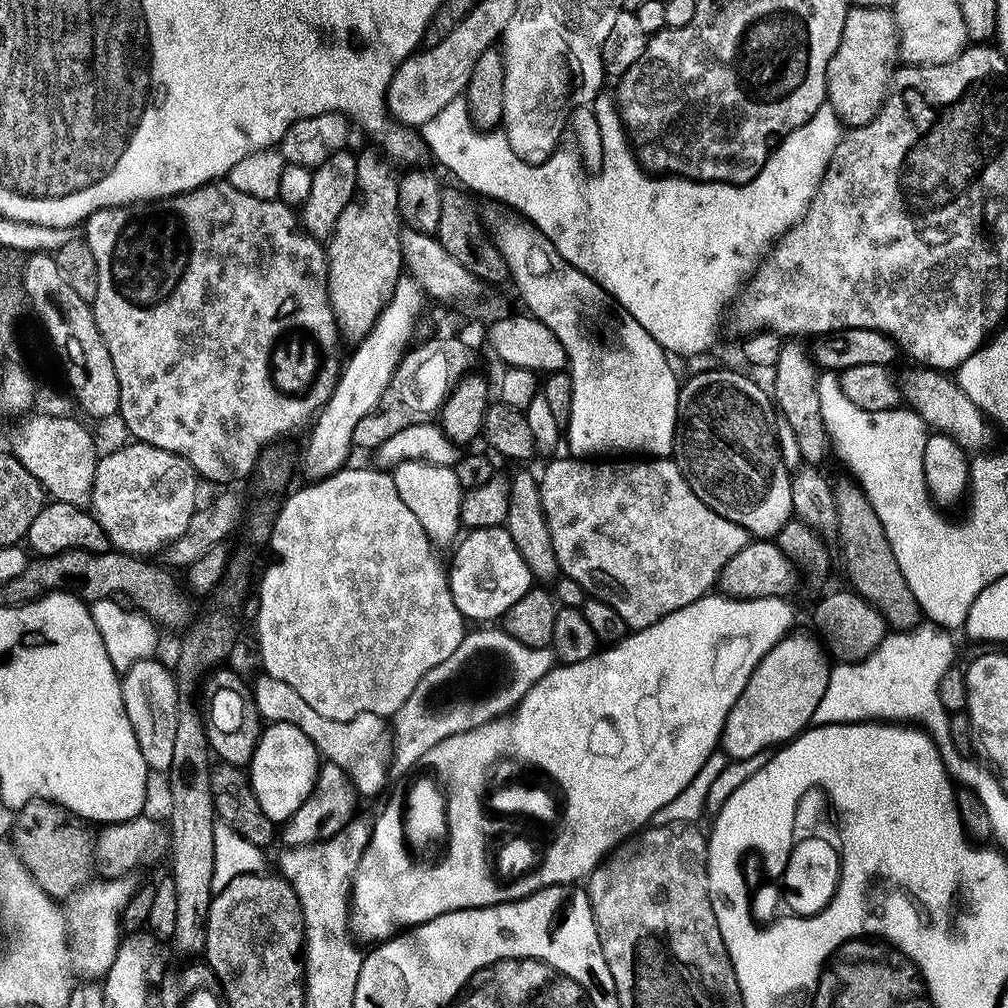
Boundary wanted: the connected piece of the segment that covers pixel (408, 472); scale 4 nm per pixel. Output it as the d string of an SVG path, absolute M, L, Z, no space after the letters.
M421 460L404 461L390 472L394 487L402 502L414 513L414 518L422 522L422 530L432 539L433 545L451 545L457 539L456 531L461 531L460 498L462 489L456 477L455 467L434 466Z

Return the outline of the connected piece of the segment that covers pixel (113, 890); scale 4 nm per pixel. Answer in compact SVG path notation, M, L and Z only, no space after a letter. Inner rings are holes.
M99 878L75 890L64 904L65 924L68 928L69 951L75 971L108 971L114 963L122 939L122 916L129 897L122 896L123 881L118 878Z

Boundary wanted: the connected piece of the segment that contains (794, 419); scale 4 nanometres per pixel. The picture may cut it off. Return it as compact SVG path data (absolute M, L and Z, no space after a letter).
M796 338L784 340L782 354L778 354L778 362L774 369L776 377L772 380L770 396L774 401L775 411L779 419L788 423L788 432L800 451L800 456L805 465L823 465L824 454L830 450L828 432L824 429L822 412L818 406L818 369L812 360L809 349L800 345L801 341Z

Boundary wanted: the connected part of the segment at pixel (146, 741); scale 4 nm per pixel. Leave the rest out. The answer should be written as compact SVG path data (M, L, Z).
M149 658L134 662L130 670L123 673L120 689L122 702L126 710L126 718L130 718L130 726L134 730L134 738L138 742L138 750L142 750L142 758L146 758L146 766L153 773L167 773L174 762L174 733L178 730L178 702L182 699L180 689L176 686L173 669L168 668L160 658Z

